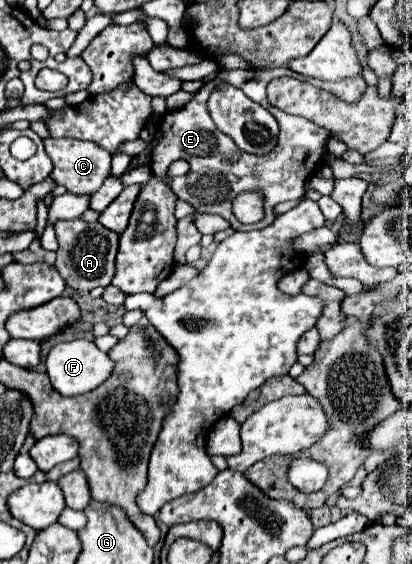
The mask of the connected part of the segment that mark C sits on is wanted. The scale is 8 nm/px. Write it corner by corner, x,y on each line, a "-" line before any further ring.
44,138
44,148
54,164
54,170
50,174
52,180
64,186
72,194
94,194
100,188
100,184
104,184
106,176
110,174
112,154
100,148
98,144
72,140
72,138

